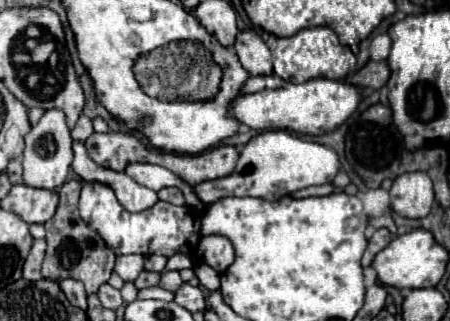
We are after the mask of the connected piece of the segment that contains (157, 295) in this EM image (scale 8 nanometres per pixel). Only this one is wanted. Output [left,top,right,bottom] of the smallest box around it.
[138,286,174,300]

